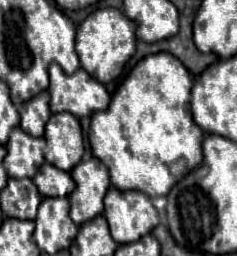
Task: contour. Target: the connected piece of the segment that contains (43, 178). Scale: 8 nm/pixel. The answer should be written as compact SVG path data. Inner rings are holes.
M43 163L43 167L33 177L33 183L39 187L43 197L65 197L75 189L71 175L51 163Z

